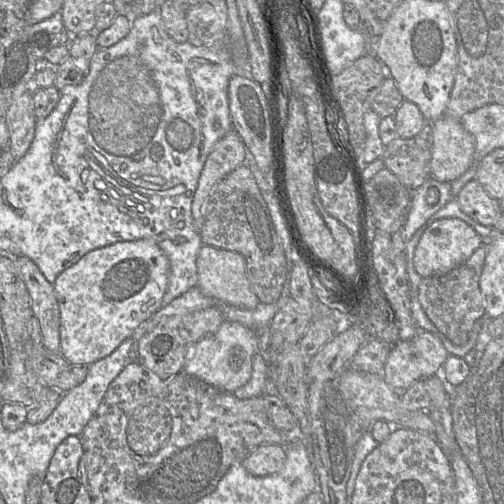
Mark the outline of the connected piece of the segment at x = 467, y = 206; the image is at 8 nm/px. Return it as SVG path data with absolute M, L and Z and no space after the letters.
M476 180L468 182L457 197L460 209L479 224L493 228L499 219L499 201L491 197Z

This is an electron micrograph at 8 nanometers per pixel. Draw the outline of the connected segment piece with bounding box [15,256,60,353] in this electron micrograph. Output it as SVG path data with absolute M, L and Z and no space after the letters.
M18 256L16 265L27 288L33 316L38 320L42 345L52 353L59 353L60 312L53 285L38 266L26 256Z

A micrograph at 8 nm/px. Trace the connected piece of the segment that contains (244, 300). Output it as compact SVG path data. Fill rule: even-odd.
M203 244L197 256L197 274L199 290L204 296L219 304L229 304L251 310L260 303L250 287L245 259L237 252Z

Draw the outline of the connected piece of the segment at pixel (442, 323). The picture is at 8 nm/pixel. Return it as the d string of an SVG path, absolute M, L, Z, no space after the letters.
M483 240L483 244L460 266L442 276L422 278L420 282L418 299L423 310L436 328L455 345L466 343L475 321L486 317L479 287L486 252L487 245Z

